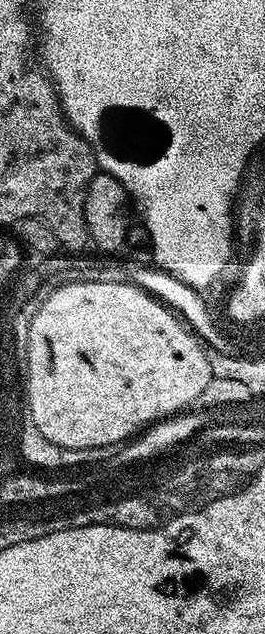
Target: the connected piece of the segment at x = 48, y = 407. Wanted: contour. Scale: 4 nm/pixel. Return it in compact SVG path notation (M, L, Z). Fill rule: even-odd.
M117 280L114 283L80 282L66 283L58 287L52 295L38 308L37 315L29 328L28 344L28 375L27 375L27 405L32 417L32 422L38 432L46 440L52 441L66 449L96 449L99 446L112 446L131 439L132 426L137 426L140 431L147 427L147 422L159 423L185 408L191 407L196 398L206 388L212 373L210 364L204 355L205 347L200 346L201 339L188 329L187 325L163 302L152 297L146 290L131 281Z

